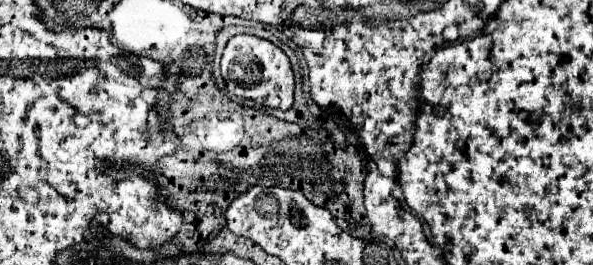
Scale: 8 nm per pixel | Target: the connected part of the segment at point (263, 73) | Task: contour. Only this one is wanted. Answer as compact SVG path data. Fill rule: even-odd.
M235 35L229 39L221 57L221 75L231 95L253 99L271 109L287 111L293 107L295 79L289 57L271 41L253 35Z

